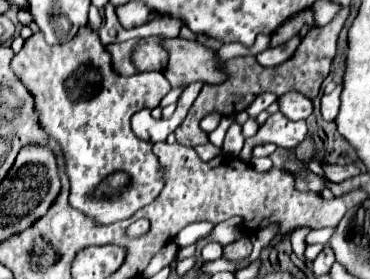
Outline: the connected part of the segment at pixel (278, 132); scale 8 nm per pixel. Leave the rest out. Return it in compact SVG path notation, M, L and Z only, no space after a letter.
M276 112L258 128L258 132L252 138L246 140L238 158L244 162L250 162L254 146L266 144L266 142L274 142L280 148L294 148L304 140L304 136L306 136L306 122L304 120L292 122L292 120L284 118L280 112Z

